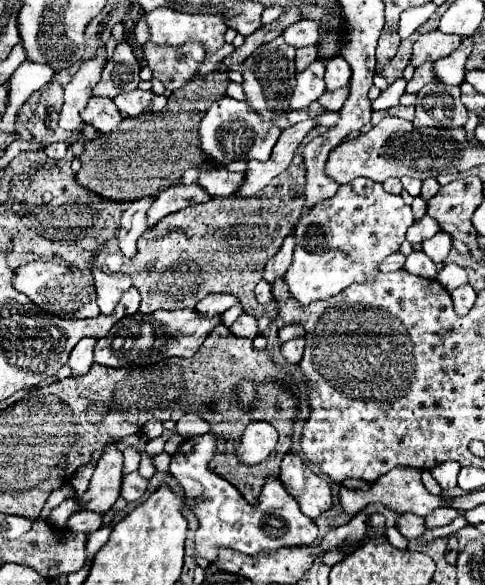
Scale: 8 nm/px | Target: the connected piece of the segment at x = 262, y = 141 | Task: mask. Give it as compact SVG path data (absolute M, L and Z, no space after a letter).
M228 95L212 103L204 119L200 121L198 133L200 133L200 149L220 165L228 165L232 161L250 161L250 159L268 161L272 147L280 137L280 129L274 127L272 123L260 121L260 117L256 117L256 113L248 109L246 101L236 101Z

